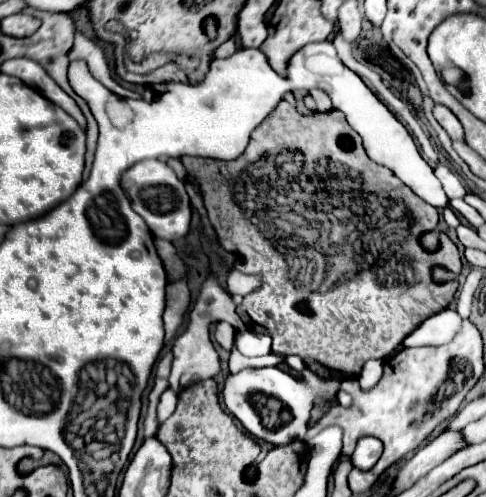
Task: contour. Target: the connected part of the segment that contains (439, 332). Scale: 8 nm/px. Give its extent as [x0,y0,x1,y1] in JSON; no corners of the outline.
[404,308,462,346]

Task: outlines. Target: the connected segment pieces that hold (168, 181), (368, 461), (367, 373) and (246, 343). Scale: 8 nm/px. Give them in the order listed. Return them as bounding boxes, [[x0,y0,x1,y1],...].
[[122,160,190,240],[350,436,382,470],[358,360,382,390],[234,328,270,356]]

